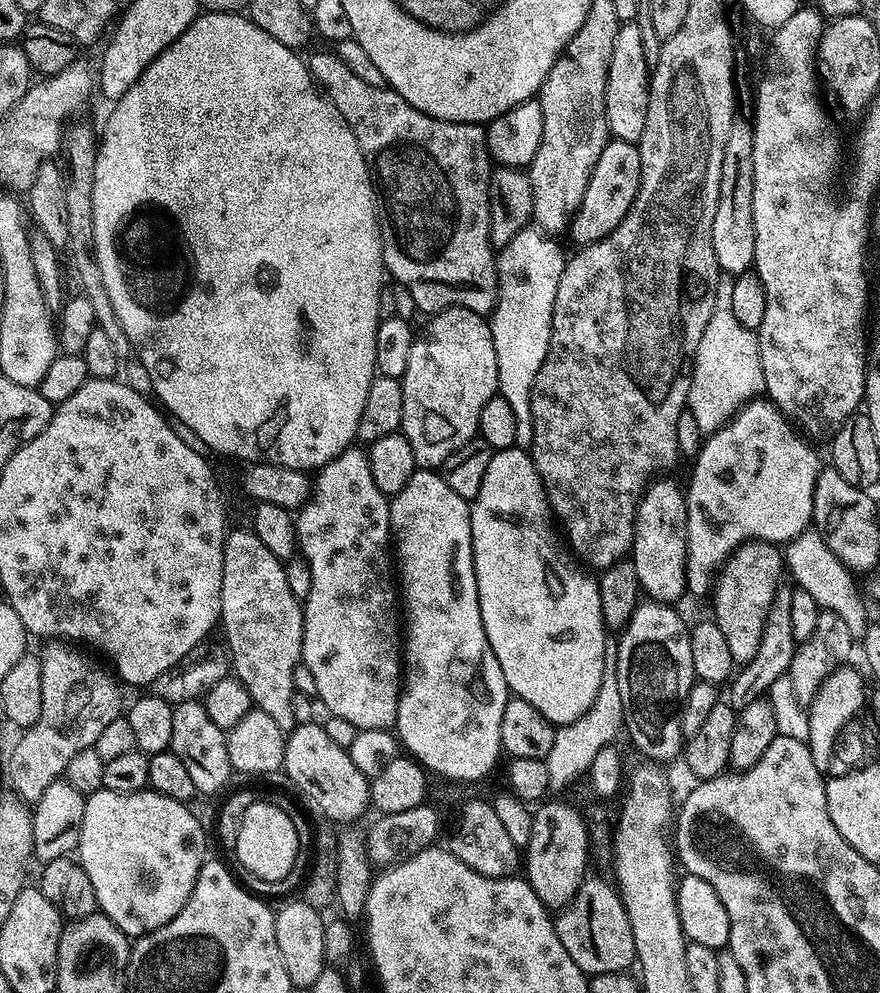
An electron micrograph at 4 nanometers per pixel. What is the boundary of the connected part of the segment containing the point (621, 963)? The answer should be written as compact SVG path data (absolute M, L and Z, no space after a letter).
M585 879L576 897L554 920L558 938L562 938L562 946L566 946L566 954L570 954L570 958L574 958L576 965L589 977L628 972L636 964L634 930L630 930L630 918L620 901L619 891L609 884L602 880Z

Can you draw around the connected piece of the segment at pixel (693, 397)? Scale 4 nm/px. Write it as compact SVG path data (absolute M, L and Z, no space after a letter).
M721 275L716 287L714 310L702 342L698 342L696 358L692 365L692 385L688 391L687 407L692 410L698 428L703 434L723 428L746 404L751 404L764 392L764 375L760 357L760 338L753 329L738 322L730 310L730 294L734 290L733 277Z

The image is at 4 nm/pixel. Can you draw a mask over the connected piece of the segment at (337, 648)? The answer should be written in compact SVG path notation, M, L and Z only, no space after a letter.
M360 446L348 448L338 458L319 469L314 476L314 493L312 499L299 509L295 517L296 543L299 551L310 566L310 594L302 602L304 610L304 637L300 651L302 662L310 668L310 673L317 686L315 695L319 703L328 707L327 711L338 718L346 718L346 722L354 722L354 726L364 730L392 730L396 727L398 718L398 702L402 687L402 620L398 615L398 584L394 579L394 556L390 551L390 510L388 509L389 497L378 490L374 483L374 474L370 474L370 462L365 449Z

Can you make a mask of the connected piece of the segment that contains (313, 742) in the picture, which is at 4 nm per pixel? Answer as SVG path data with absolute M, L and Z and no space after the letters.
M323 723L297 724L287 733L284 741L283 775L292 779L292 784L304 796L309 796L320 807L319 815L329 822L356 820L370 808L370 780L351 760L349 749L336 745L326 734Z

